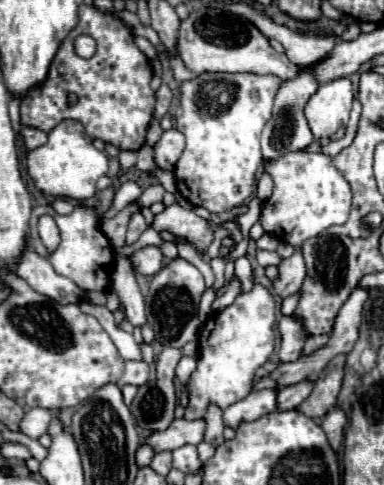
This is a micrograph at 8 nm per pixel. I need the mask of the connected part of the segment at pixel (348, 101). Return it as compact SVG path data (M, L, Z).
M348 78L320 84L316 94L308 100L304 114L312 136L316 140L332 138L340 126L346 126L354 100L354 88Z

